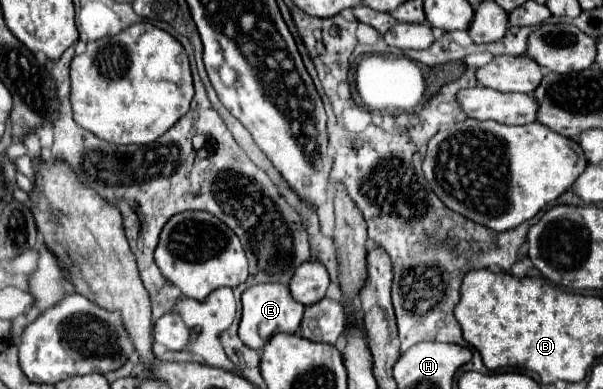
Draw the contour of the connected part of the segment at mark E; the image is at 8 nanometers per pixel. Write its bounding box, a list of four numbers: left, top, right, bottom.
[240,283,304,349]

